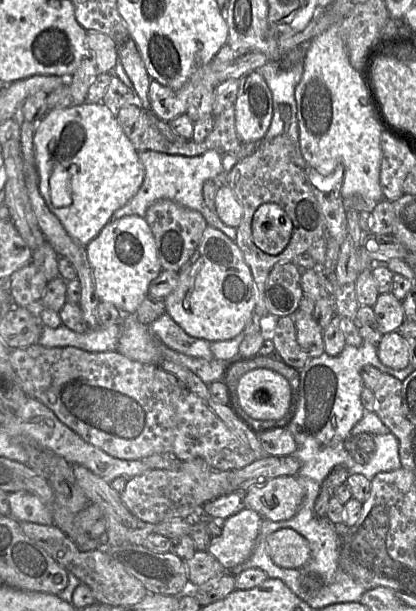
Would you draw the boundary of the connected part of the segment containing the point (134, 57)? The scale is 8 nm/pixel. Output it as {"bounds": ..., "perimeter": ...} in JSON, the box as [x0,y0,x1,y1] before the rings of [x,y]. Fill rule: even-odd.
{"bounds":[118,40,152,111],"perimeter":[[[133,40],[128,41],[118,49],[118,59],[133,85],[133,90],[140,99],[141,108],[150,111],[149,86],[152,79]]]}

